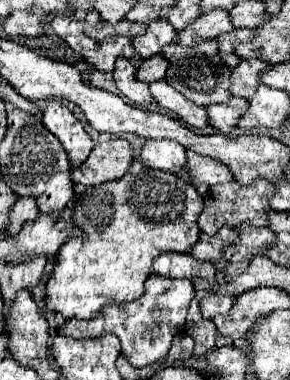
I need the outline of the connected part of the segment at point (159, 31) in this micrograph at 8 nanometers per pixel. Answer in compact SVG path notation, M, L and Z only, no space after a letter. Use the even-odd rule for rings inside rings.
M158 18L146 26L144 34L132 38L132 46L140 58L150 58L156 56L162 50L162 46L172 44L174 36L176 30L164 18Z

